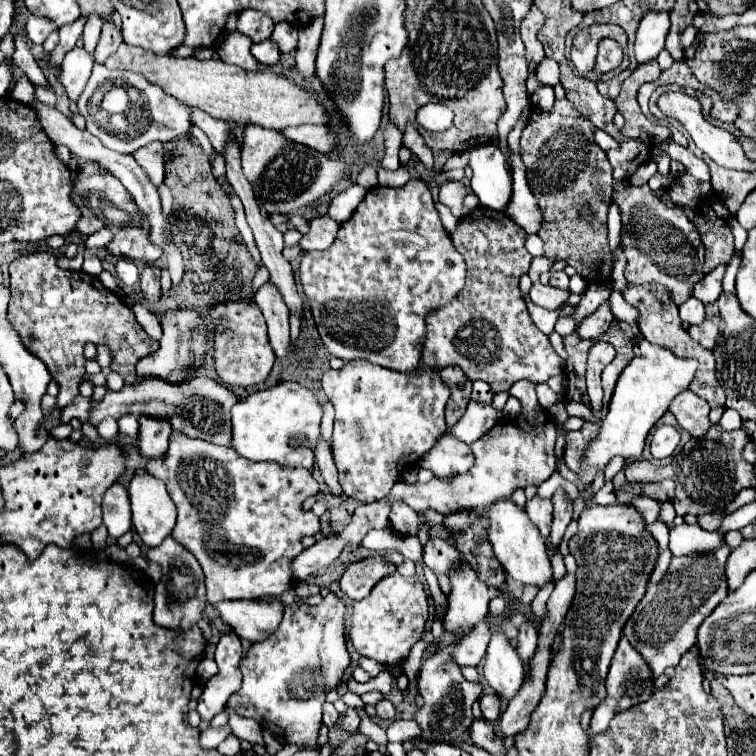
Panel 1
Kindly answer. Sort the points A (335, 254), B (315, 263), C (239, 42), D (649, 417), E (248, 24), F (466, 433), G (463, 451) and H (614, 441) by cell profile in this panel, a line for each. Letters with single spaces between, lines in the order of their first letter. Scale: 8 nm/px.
A B
C
D H
E
F
G

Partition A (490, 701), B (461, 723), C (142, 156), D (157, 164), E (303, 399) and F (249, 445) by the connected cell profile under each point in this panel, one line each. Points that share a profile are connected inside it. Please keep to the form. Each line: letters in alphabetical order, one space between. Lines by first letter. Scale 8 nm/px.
A
B
C D
E F

